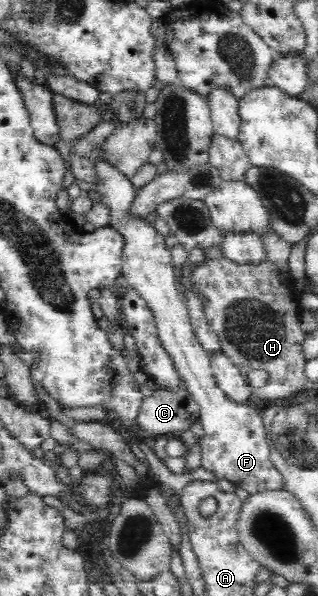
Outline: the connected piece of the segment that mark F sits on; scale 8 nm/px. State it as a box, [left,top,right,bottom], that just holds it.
[86,143,283,494]

